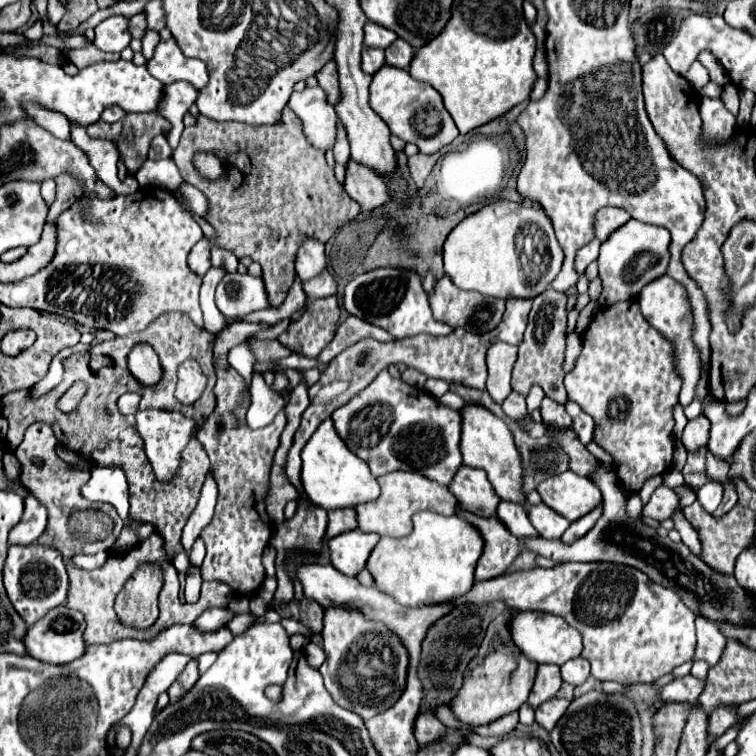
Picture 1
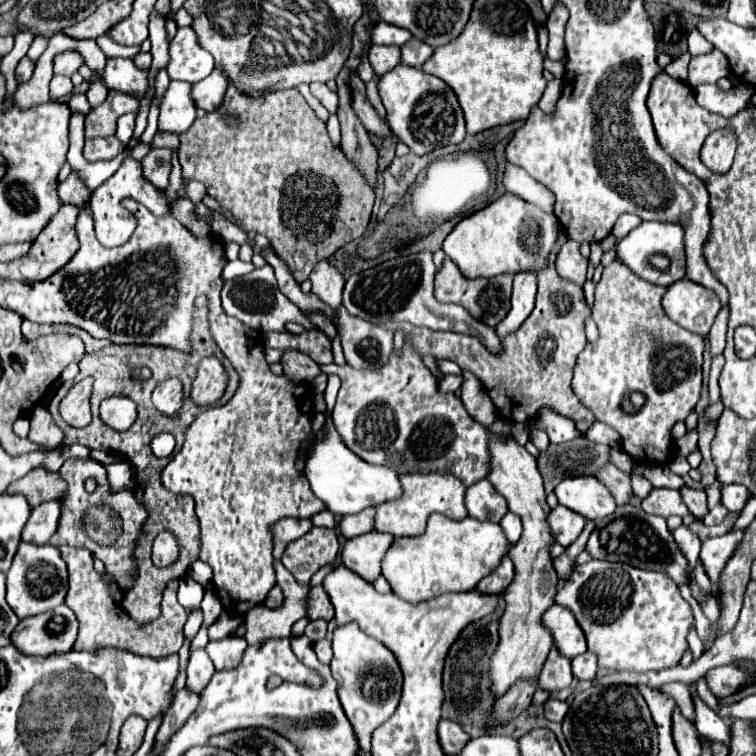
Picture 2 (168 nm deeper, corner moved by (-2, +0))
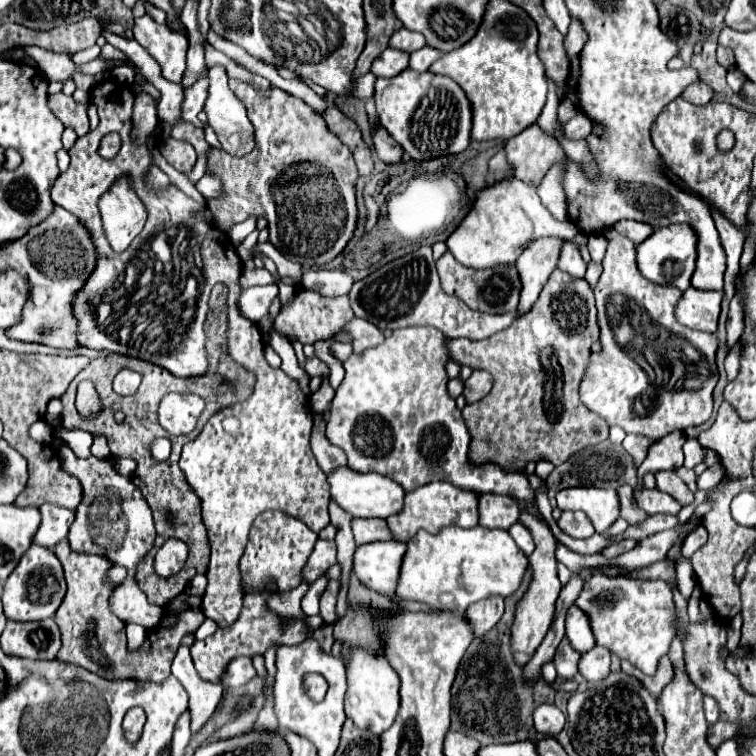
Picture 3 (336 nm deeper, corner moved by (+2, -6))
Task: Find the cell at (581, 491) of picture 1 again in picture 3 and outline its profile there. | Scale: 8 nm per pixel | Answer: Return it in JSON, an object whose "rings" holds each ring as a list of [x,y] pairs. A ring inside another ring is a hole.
{"rings":[[[570,487],[562,489],[556,495],[560,511],[584,511],[594,523],[596,533],[604,533],[620,517],[620,499],[614,489],[596,489],[596,487]]]}

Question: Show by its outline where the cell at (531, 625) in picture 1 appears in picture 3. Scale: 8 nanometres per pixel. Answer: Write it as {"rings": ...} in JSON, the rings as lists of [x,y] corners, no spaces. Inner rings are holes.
{"rings":[[[576,605],[570,607],[570,611],[568,611],[566,635],[568,635],[570,643],[574,643],[574,649],[578,649],[580,653],[586,653],[596,645],[594,633],[592,633],[592,627],[590,627],[590,619]]]}

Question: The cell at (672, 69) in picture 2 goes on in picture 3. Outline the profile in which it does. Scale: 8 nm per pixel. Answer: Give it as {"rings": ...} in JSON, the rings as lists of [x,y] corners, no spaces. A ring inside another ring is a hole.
{"rings":[[[702,81],[692,83],[692,85],[686,87],[686,91],[682,93],[682,97],[684,97],[686,101],[692,101],[692,103],[696,103],[696,105],[705,105],[712,101],[713,96],[713,90],[708,85],[704,85]]]}

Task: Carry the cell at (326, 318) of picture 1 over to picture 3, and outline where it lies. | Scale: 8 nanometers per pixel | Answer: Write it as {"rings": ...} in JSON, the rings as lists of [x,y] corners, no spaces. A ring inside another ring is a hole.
{"rings":[[[328,377],[322,379],[322,387],[320,391],[316,391],[312,397],[310,397],[310,407],[312,407],[312,413],[318,413],[318,415],[326,415],[328,407],[330,407],[330,399],[334,397],[334,389],[330,387],[330,381]]]}

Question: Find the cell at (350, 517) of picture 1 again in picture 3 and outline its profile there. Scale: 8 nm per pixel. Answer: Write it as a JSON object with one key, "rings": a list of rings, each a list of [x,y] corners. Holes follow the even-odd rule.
{"rings":[[[354,519],[352,531],[354,531],[356,545],[394,539],[394,535],[388,529],[388,523],[384,519]]]}

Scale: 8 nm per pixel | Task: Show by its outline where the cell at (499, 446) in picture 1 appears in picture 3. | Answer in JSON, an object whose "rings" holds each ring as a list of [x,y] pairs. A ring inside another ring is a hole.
{"rings":[[[520,503],[520,511],[522,511],[520,523],[524,523],[532,531],[532,537],[534,537],[534,543],[536,543],[536,551],[528,557],[530,559],[530,569],[534,571],[534,577],[532,577],[530,589],[526,591],[526,595],[522,597],[522,601],[516,607],[516,619],[514,619],[514,625],[512,625],[514,659],[518,661],[518,665],[526,665],[532,659],[538,645],[542,643],[542,639],[544,639],[544,635],[546,635],[546,631],[548,631],[548,627],[554,619],[554,603],[558,599],[558,593],[560,593],[562,585],[558,581],[556,559],[554,559],[554,543],[556,543],[554,533],[550,531],[546,521],[526,515],[526,507],[522,507],[522,503]]]}

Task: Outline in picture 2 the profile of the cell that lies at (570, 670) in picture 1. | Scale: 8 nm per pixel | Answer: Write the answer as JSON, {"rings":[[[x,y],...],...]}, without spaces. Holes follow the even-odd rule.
{"rings":[[[586,651],[572,659],[572,673],[576,679],[594,679],[596,673],[596,657],[594,653]]]}

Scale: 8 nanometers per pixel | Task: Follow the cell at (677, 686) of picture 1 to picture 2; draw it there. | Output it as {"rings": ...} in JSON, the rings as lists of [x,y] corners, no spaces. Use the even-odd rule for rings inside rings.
{"rings":[[[714,667],[710,669],[706,675],[704,675],[710,691],[722,699],[722,697],[728,697],[732,695],[734,691],[738,691],[742,687],[742,683],[748,681],[748,675],[744,671],[740,671],[738,667]]]}

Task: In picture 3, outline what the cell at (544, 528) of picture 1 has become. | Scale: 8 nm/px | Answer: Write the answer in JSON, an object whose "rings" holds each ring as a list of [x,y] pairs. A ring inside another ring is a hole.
{"rings":[[[564,511],[558,521],[558,527],[576,539],[586,539],[596,533],[590,519],[582,511]]]}

